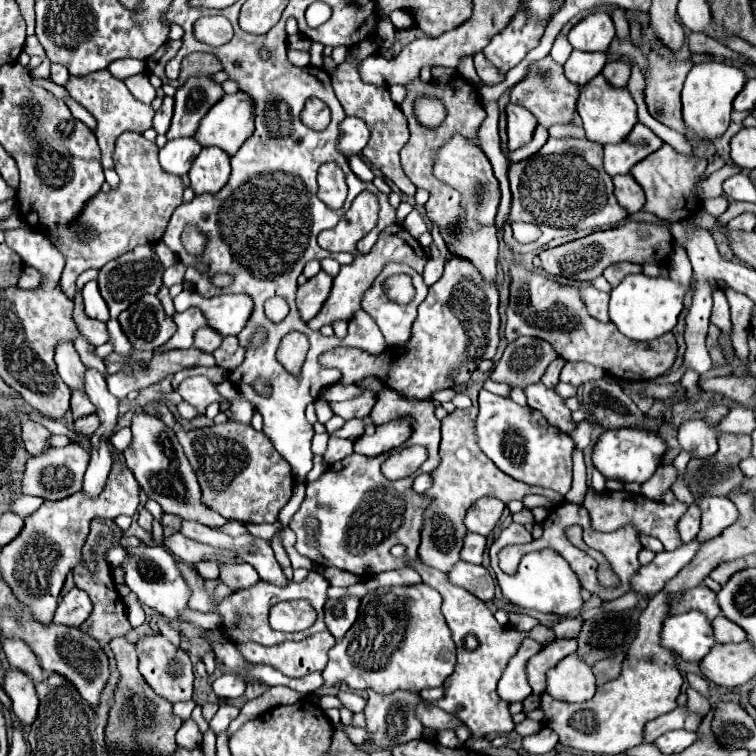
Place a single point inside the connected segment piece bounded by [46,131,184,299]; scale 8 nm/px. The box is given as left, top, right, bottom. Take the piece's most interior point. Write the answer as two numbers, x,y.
135,213

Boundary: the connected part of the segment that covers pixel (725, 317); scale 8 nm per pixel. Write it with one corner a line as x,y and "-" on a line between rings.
716,287
714,293
712,293
712,297
714,297
714,309
712,309
710,321
716,327
720,327
728,337
732,337
732,321
730,321
730,307
728,307
726,295
722,293
720,287

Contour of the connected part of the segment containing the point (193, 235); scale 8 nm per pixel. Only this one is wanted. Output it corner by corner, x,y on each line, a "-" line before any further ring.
186,227
181,237
183,245
189,253
198,256
204,251
206,237
196,227

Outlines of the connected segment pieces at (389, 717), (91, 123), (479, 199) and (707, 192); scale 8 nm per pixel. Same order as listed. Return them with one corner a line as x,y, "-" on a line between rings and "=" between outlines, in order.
368,691
368,705
364,709
366,715
366,729
372,733
370,743
374,743
376,747
384,747
390,749
394,745
402,745
408,743
412,739
420,739
422,737
422,721
416,717
416,707
420,703
420,695
418,693
404,693
404,691
396,691
390,695
382,695
382,693
372,693
=
71,97
65,101
66,105
69,107
73,117
76,120
80,120
85,125
87,125
93,132
95,132
97,127
97,122
94,117
82,107
79,103
74,101
=
458,133
452,135
438,151
434,159
434,175
438,179
454,189
458,189
464,197
464,209
466,209
466,221
468,227
474,227
478,223
492,225
498,203
500,203
500,189
498,189
498,179
492,173
492,165
488,157
482,153
480,147
472,145
466,137
460,137
=
724,165
720,171
712,173
708,179
704,179
704,181
700,183
700,199
718,197
718,195
720,195
720,183
722,183
726,177
730,177
730,175
734,175
734,173
740,173
740,171
742,171
742,169
736,167
736,165

